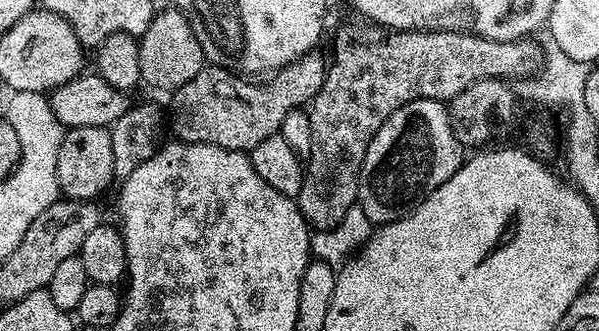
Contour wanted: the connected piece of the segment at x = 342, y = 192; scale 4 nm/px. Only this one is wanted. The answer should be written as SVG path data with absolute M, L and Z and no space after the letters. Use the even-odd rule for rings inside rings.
M350 23L347 27L342 27L334 35L334 56L328 59L326 68L326 76L323 79L323 85L319 92L308 104L308 114L312 121L312 149L308 158L304 163L304 174L302 177L302 188L296 196L296 202L300 213L305 217L307 224L314 231L327 231L336 225L340 225L340 221L344 218L344 213L348 213L348 209L356 206L358 201L358 178L360 177L360 169L364 165L364 157L368 153L368 145L376 137L376 133L380 133L380 125L384 125L384 121L388 121L388 117L392 117L392 113L396 113L396 109L400 109L404 105L408 105L408 101L416 101L417 99L440 99L449 101L452 97L456 97L456 93L461 93L464 89L468 89L468 85L476 85L476 81L481 79L505 79L507 81L515 81L514 79L522 79L525 75L530 75L539 70L543 66L544 56L541 46L537 42L533 43L533 38L523 37L513 39L512 41L494 41L488 40L480 35L475 35L469 30L460 31L395 31L383 29L377 25L364 25L361 27L358 23Z

